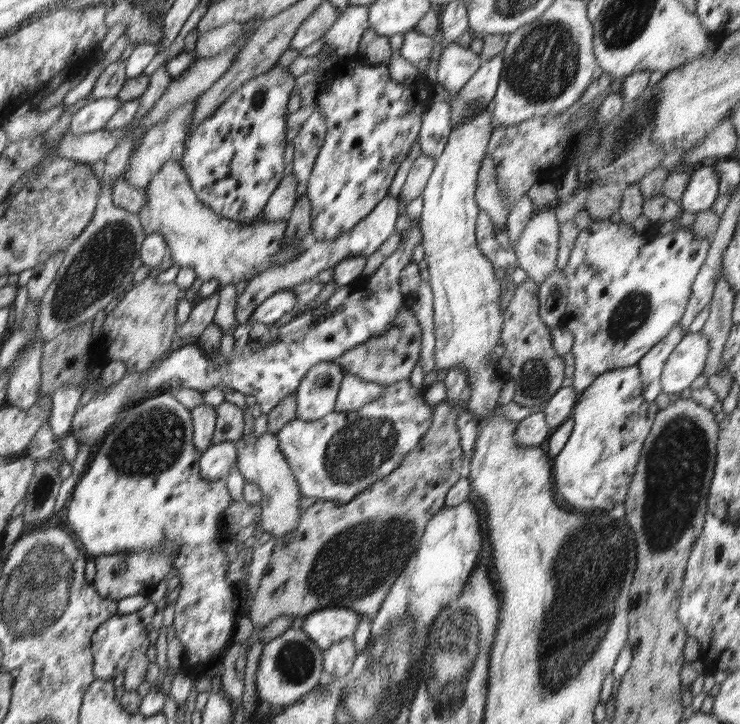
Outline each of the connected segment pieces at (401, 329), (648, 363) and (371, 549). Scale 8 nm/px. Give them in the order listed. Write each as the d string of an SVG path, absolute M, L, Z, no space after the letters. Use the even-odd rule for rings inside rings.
M403 304L403 308L399 310L391 328L351 348L336 359L333 359L333 362L339 364L346 373L353 374L366 382L389 385L410 377L416 361L421 357L420 347L420 325L410 309L410 305L406 306Z
M676 323L666 336L659 340L642 358L638 361L637 367L641 370L641 381L643 386L642 396L644 400L652 402L662 394L660 377L665 362L675 346L685 335L680 323Z
M467 386L461 394L461 405L453 405L444 399L435 406L430 429L422 437L418 448L408 453L402 465L386 478L371 481L350 503L340 505L336 501L316 501L301 512L295 532L290 537L278 540L255 592L248 615L255 628L261 628L281 616L302 617L324 608L350 607L362 616L376 616L390 586L396 582L408 560L418 550L426 525L443 509L450 488L460 478L465 459L456 421L459 412L467 408L470 393L471 388Z

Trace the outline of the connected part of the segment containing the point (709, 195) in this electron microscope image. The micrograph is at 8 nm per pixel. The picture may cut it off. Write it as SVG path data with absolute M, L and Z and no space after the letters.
M712 162L690 169L686 190L678 201L683 212L697 213L708 210L718 198L719 174Z

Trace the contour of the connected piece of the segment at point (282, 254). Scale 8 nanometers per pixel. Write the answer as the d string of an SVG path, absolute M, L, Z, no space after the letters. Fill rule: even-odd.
M168 159L145 186L146 202L137 212L140 227L146 235L160 233L168 245L173 264L191 266L203 282L217 278L221 287L250 280L264 269L285 265L310 248L315 240L307 235L301 246L283 240L288 219L264 221L262 216L248 225L223 218L209 206L202 204L193 190L180 162Z

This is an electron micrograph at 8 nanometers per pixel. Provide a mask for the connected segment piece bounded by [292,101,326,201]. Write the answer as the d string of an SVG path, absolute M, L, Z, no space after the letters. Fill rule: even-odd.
M317 101L314 106L315 109L312 114L308 117L308 120L305 120L292 142L295 148L292 170L298 181L297 201L298 198L306 194L310 173L326 134L325 116Z

